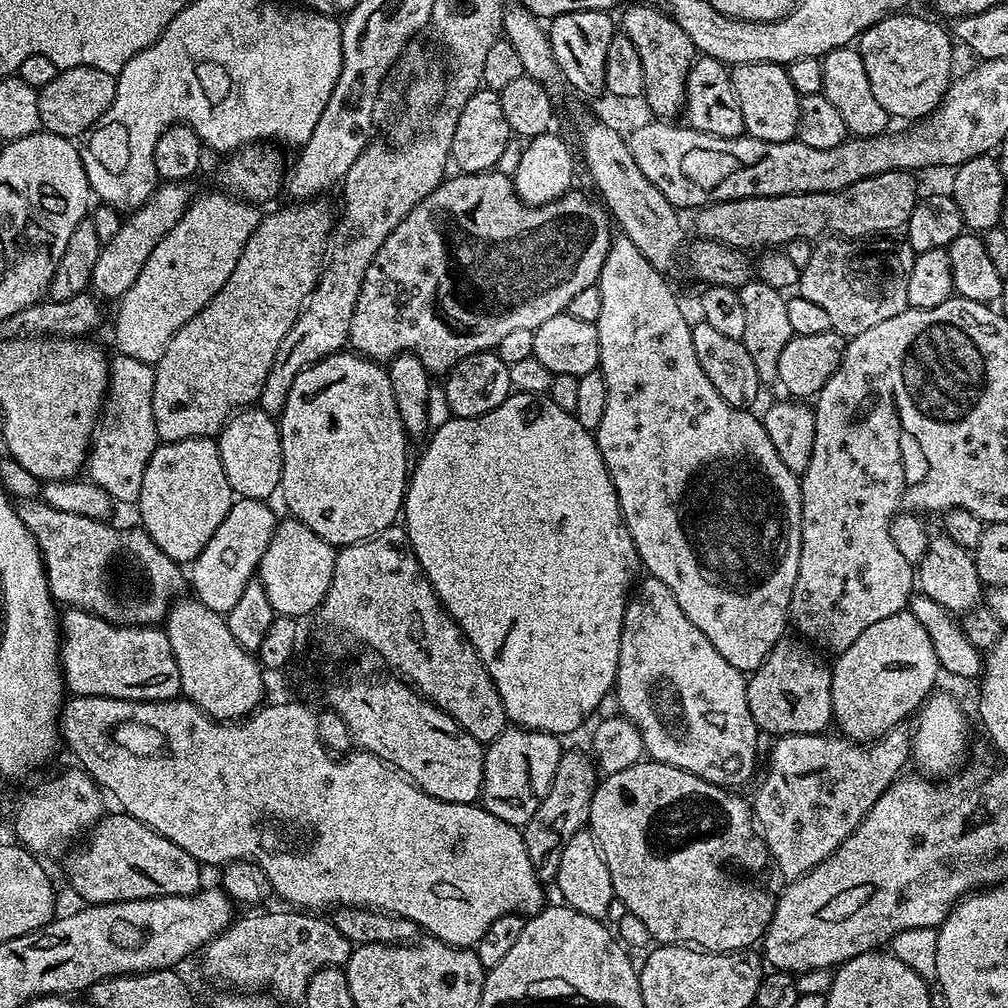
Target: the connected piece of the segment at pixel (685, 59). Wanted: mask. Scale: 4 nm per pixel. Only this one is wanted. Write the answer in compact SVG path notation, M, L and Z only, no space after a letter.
M655 3L632 4L623 9L624 17L618 20L622 27L622 35L634 42L634 50L638 50L638 58L642 58L642 74L644 75L643 103L648 103L651 115L656 118L676 118L681 115L686 94L686 82L692 69L692 61L698 53L690 42L686 30L674 22L662 8Z

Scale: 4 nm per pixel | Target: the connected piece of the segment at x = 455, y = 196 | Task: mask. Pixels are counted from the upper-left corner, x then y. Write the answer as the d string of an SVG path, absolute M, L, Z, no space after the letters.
M500 170L491 172L460 172L449 175L442 183L418 206L412 210L400 222L394 226L394 230L382 242L374 263L366 270L362 290L358 294L358 302L354 310L354 318L350 322L350 334L348 344L359 355L367 356L370 360L377 362L391 361L393 356L401 352L415 352L419 356L422 366L426 366L429 374L447 374L462 358L466 358L475 352L495 349L498 342L502 342L503 336L513 330L535 330L542 326L549 318L554 318L559 312L565 311L574 294L586 290L586 286L596 284L600 278L600 271L606 262L608 245L610 243L610 216L607 211L595 199L583 196L577 190L569 190L549 204L523 204L520 195L516 193L516 185L512 183L511 175L503 176Z

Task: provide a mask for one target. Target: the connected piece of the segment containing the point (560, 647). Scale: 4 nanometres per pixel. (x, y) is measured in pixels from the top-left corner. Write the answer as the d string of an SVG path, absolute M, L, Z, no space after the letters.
M513 392L511 396L506 398L506 402L502 402L502 406L494 406L494 410L490 410L481 416L475 416L474 418L462 418L461 416L448 418L448 421L446 421L436 433L434 432L435 431L427 437L427 439L429 438L428 445L425 446L424 453L420 456L420 461L418 461L417 464L415 461L414 467L411 469L408 491L404 494L402 524L408 533L410 546L418 558L418 562L422 566L426 578L432 583L432 589L436 591L436 597L440 599L440 605L451 614L454 618L454 622L462 630L462 634L474 646L474 650L478 654L480 661L486 666L486 670L490 674L490 678L502 698L504 713L508 715L509 721L511 721L513 725L522 728L538 730L539 732L549 732L561 738L567 737L567 732L574 731L587 716L591 717L593 713L595 713L598 702L601 701L602 696L613 691L616 683L618 650L620 649L620 639L622 638L622 630L624 629L624 611L628 605L628 597L638 580L636 568L638 572L638 569L641 567L640 555L636 553L636 547L630 538L630 530L624 525L624 515L620 509L618 494L614 490L614 482L606 470L606 462L602 458L602 454L596 445L595 435L593 435L589 429L584 428L582 422L578 422L571 412L562 410L562 406L554 406L554 402L548 395L535 396L534 394L526 394L525 392Z

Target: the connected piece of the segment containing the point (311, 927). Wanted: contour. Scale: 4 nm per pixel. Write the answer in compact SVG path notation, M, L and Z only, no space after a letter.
M304 910L288 911L292 912L264 912L261 916L233 919L225 932L215 936L202 949L205 978L216 984L225 984L228 990L267 990L285 1005L299 1005L304 999L310 978L314 978L314 974L323 968L347 965L354 945L348 941L346 934L342 934L342 930L333 926L331 919L324 917L323 920L320 917L323 915L309 914Z

